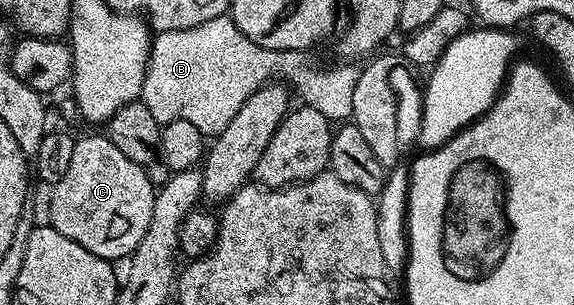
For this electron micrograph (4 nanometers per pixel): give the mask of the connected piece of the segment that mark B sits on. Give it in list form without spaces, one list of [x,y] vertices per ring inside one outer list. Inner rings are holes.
[[[231,17],[206,20],[206,24],[198,24],[194,28],[159,32],[153,37],[151,56],[148,59],[146,80],[143,81],[143,101],[150,114],[160,125],[172,123],[174,120],[189,120],[206,136],[220,134],[222,128],[230,124],[235,113],[259,87],[267,85],[278,76],[301,97],[301,103],[317,109],[331,122],[344,122],[351,119],[354,106],[355,85],[361,67],[352,62],[338,62],[336,66],[322,66],[313,51],[286,49],[276,50],[262,48],[249,37],[242,34],[238,24]]]

